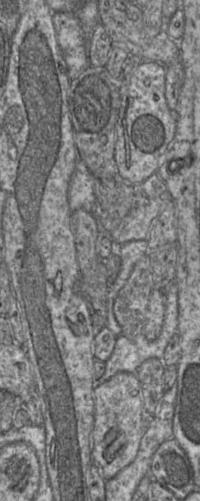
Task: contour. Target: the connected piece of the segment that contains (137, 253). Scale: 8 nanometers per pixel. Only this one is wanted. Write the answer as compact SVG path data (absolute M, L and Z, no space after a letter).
M132 240L115 245L112 254L117 254L121 259L121 266L115 280L110 284L107 293L107 308L113 308L114 301L128 280L135 263L149 252L146 240Z

